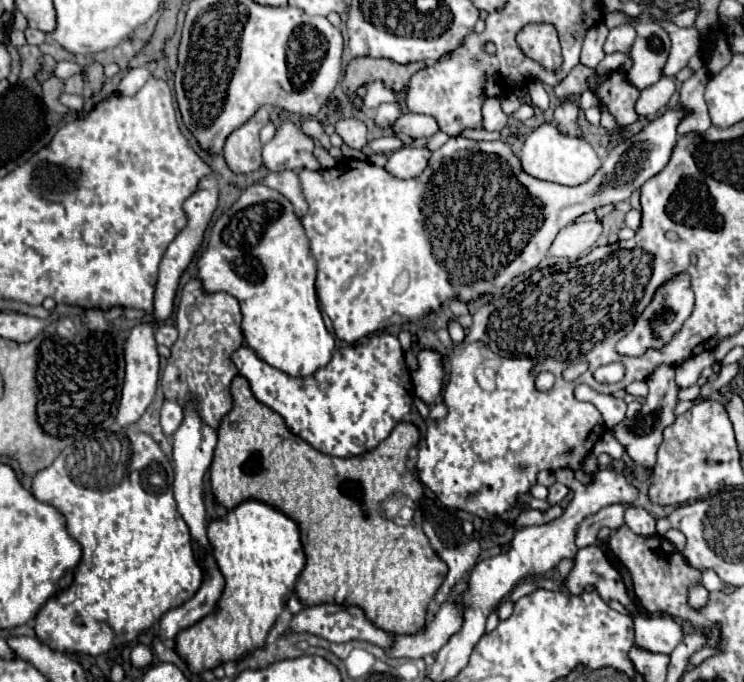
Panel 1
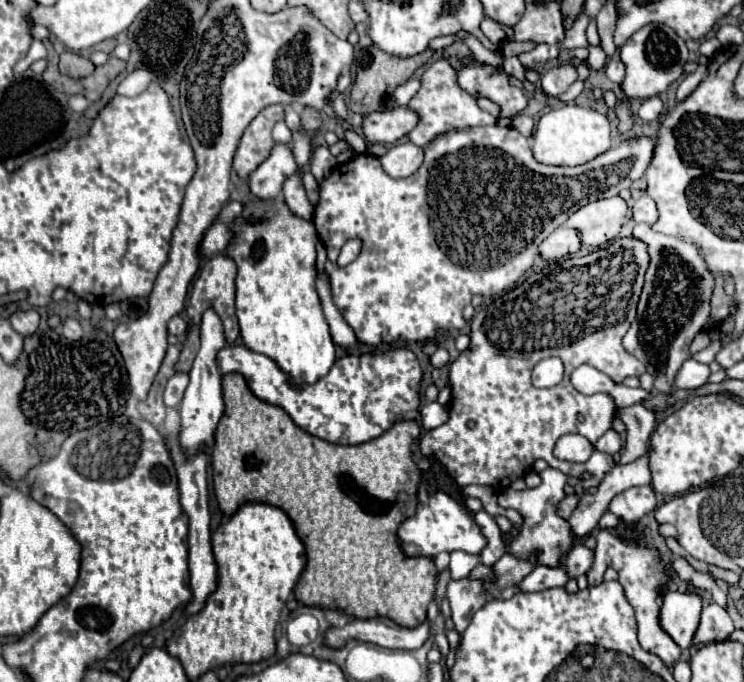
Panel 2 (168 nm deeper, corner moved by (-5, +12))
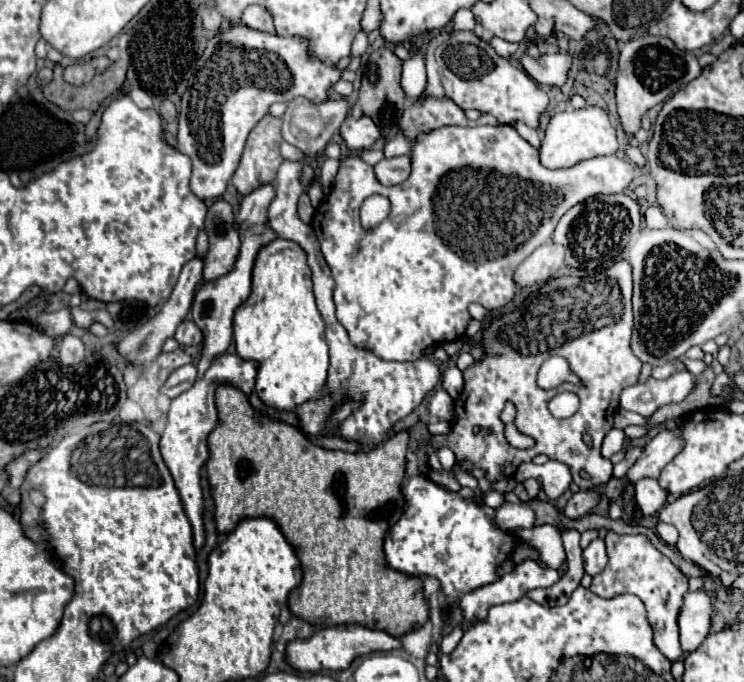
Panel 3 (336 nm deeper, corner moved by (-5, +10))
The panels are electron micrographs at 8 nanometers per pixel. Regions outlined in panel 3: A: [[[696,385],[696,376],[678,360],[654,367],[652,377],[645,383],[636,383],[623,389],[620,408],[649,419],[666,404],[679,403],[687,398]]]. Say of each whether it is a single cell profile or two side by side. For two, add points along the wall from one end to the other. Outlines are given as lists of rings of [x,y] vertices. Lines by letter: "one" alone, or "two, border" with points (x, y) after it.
A: two, border (686, 369), (675, 372), (664, 379), (652, 377)

